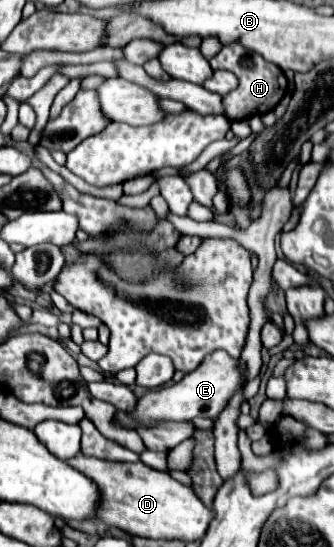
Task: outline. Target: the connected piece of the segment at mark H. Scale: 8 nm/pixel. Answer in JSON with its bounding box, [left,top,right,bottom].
[210,45,288,121]

